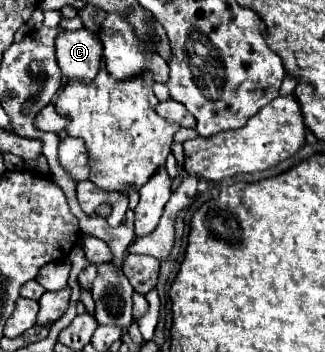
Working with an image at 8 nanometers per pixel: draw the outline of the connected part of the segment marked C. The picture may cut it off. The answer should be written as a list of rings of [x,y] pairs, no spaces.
[[[60,31],[56,37],[56,59],[62,69],[62,75],[70,79],[84,79],[90,81],[90,77],[96,75],[100,67],[102,57],[102,45],[100,39],[88,31]]]

